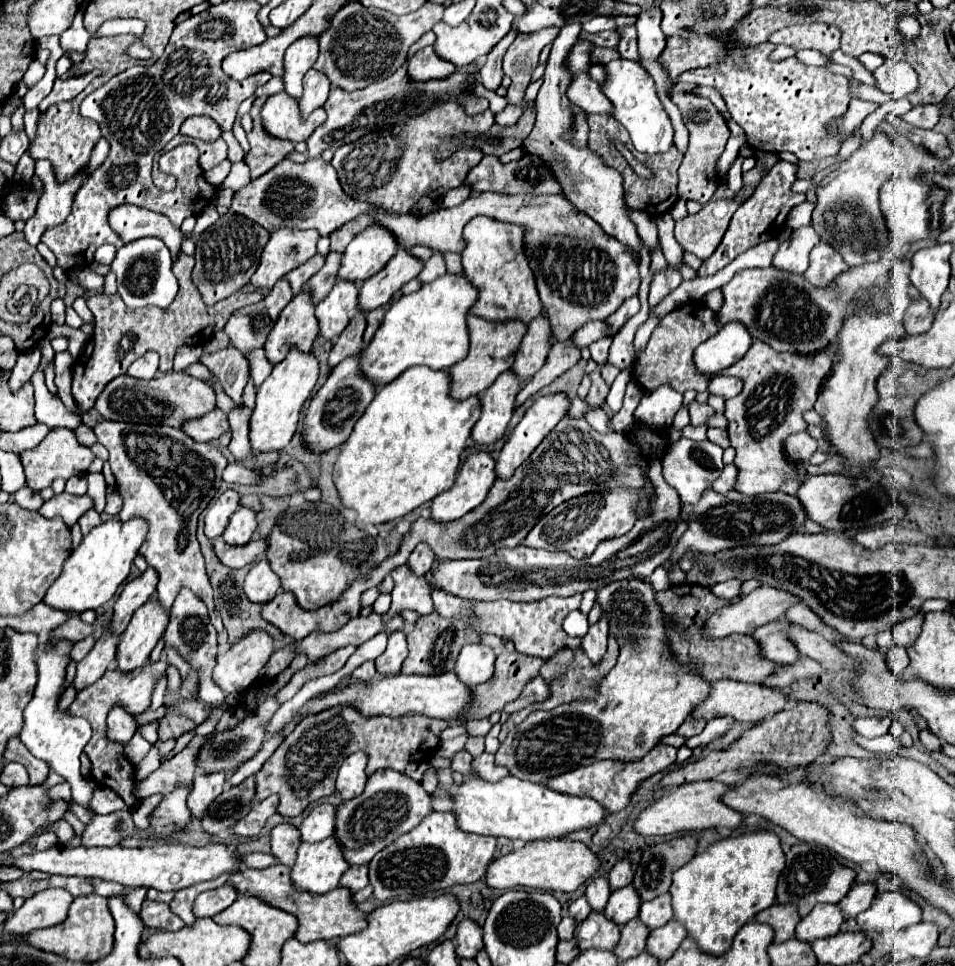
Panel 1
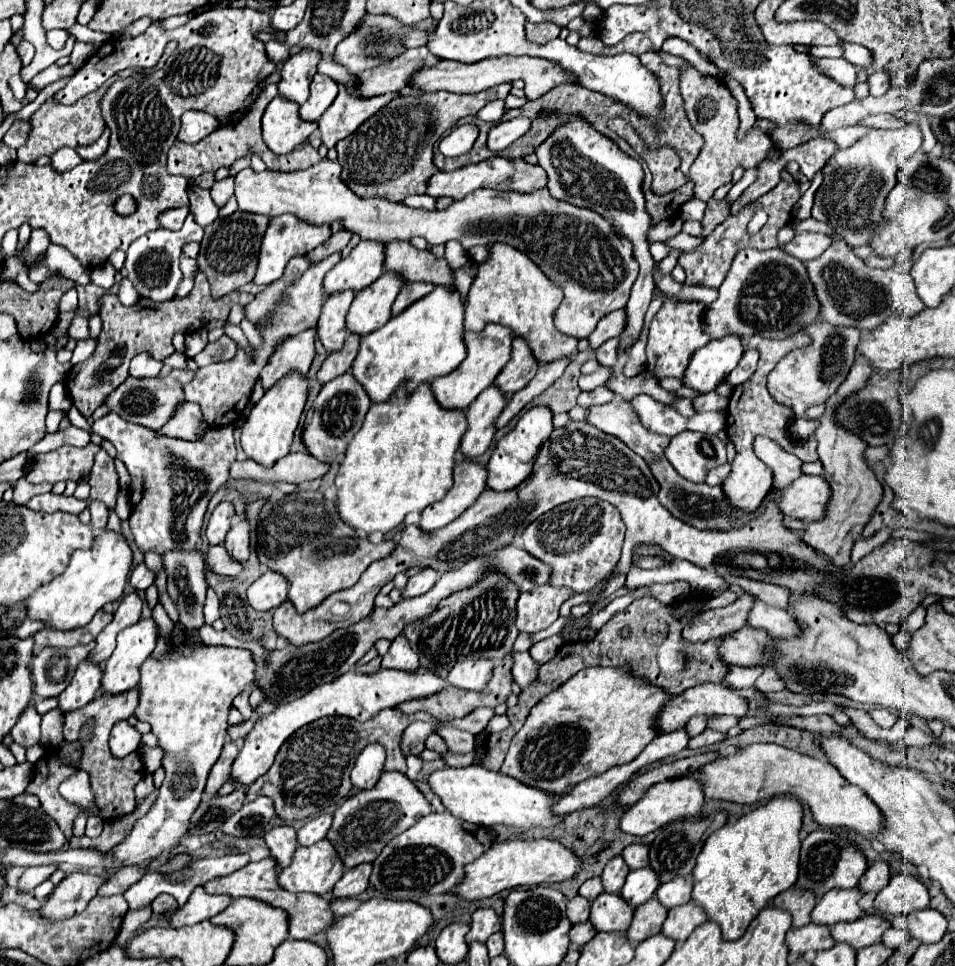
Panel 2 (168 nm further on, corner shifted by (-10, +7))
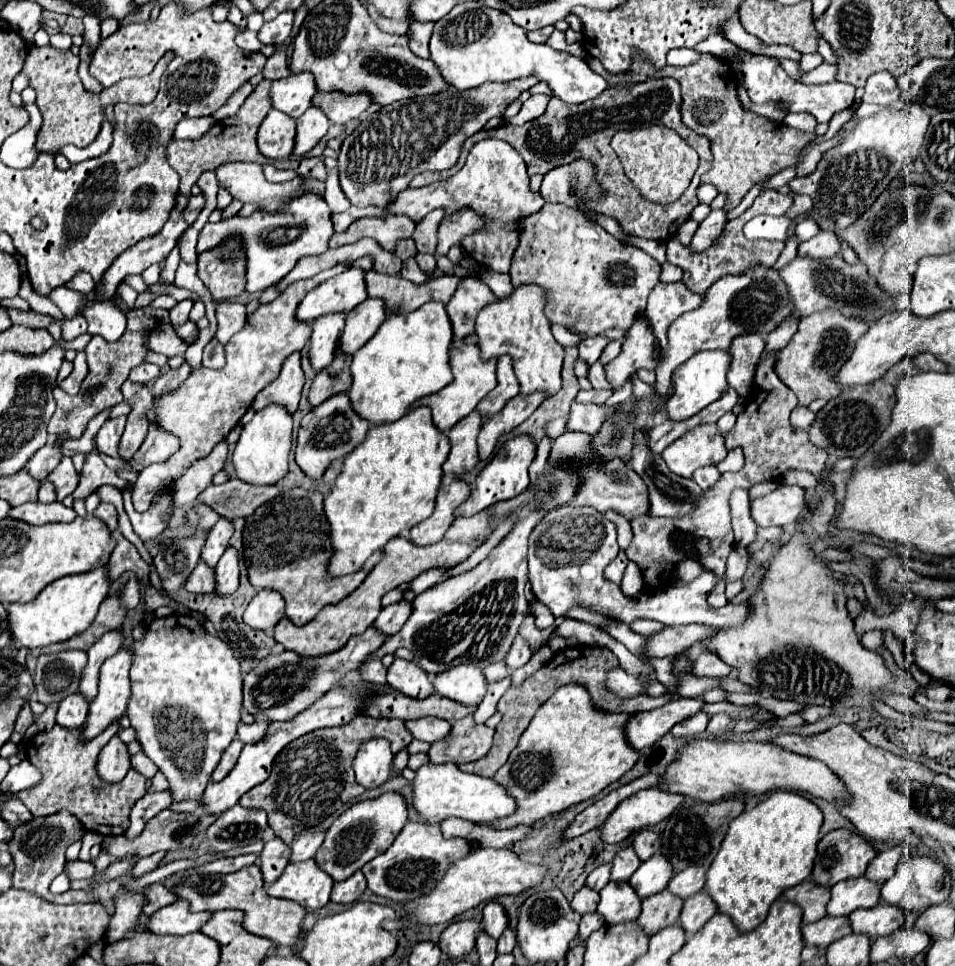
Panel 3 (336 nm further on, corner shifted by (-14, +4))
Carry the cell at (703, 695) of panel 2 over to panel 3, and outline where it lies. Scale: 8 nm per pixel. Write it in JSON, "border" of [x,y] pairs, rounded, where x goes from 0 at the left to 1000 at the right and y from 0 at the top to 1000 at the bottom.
{"border":[[[709,722],[694,732],[688,732],[688,734],[675,736],[675,738],[665,738],[654,748],[654,755],[652,755],[654,765],[657,765],[659,773],[663,773],[665,777],[682,773],[707,748],[711,748],[719,740],[726,740],[726,738],[734,736],[734,732],[736,732],[734,724]]]}

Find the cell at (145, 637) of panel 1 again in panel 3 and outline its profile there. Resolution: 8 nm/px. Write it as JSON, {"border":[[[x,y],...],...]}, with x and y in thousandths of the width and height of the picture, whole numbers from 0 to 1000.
{"border":[[[123,674],[112,686],[108,686],[104,697],[104,717],[93,730],[91,746],[87,751],[87,767],[95,767],[110,753],[120,748],[133,732],[133,724],[137,722],[135,707],[135,690],[137,690],[137,674]]]}

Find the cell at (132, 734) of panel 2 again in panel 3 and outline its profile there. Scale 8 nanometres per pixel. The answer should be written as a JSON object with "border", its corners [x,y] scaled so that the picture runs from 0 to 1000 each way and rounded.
{"border":[[[120,761],[104,780],[102,786],[102,802],[110,811],[125,811],[133,798],[137,796],[135,780],[131,769]]]}

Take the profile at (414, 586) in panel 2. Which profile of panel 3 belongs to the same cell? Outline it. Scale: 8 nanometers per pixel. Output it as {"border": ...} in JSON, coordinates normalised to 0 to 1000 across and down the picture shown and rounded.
{"border":[[[422,622],[422,624],[409,626],[409,628],[401,628],[391,647],[397,655],[401,655],[403,659],[409,659],[422,649],[422,645],[428,641],[428,637],[430,637],[430,624]]]}

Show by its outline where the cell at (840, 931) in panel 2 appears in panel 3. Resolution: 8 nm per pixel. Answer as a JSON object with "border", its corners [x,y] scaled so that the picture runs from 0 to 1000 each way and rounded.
{"border":[[[920,935],[912,941],[897,941],[889,947],[891,960],[895,966],[906,966],[912,970],[912,974],[933,968],[933,964],[941,962],[948,953],[948,943],[939,937]]]}

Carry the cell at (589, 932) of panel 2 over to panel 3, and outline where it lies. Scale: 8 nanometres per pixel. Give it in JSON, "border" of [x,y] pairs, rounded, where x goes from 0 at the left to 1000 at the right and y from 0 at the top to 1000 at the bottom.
{"border":[[[619,945],[619,947],[610,947],[606,953],[606,970],[615,972],[615,968],[619,968],[619,964],[625,964],[631,958],[631,949],[627,945]]]}

